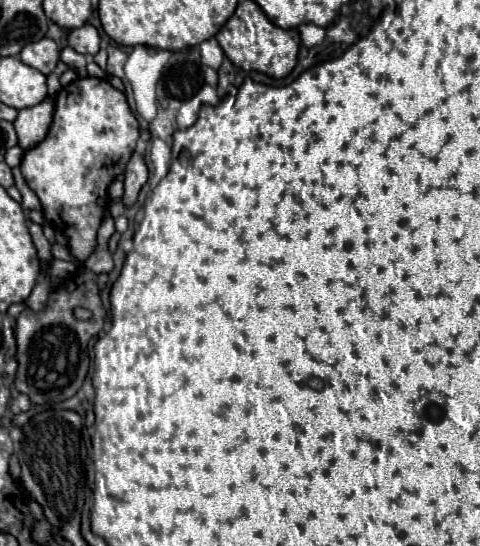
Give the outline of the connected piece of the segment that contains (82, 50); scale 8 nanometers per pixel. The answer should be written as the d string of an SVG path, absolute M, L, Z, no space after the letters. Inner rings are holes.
M91 24L75 28L69 34L69 46L79 54L95 56L99 52L99 34Z

